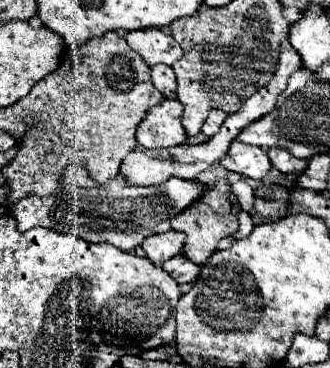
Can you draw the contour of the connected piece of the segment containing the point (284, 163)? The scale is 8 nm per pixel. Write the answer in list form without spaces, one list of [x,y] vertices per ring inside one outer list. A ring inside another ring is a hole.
[[[268,148],[268,158],[272,162],[272,166],[280,172],[294,172],[294,170],[306,170],[308,162],[294,158],[290,152],[282,150],[282,148]]]

